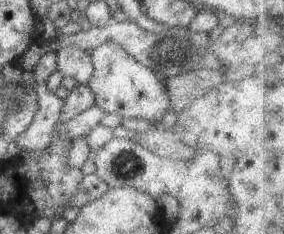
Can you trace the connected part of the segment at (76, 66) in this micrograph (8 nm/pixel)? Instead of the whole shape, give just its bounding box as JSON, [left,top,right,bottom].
[55,46,94,85]

